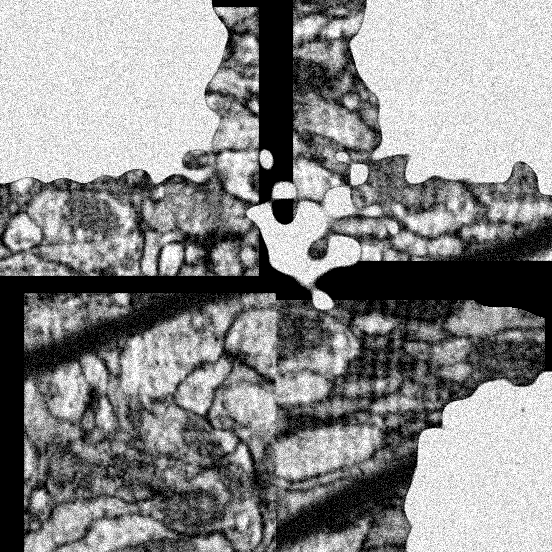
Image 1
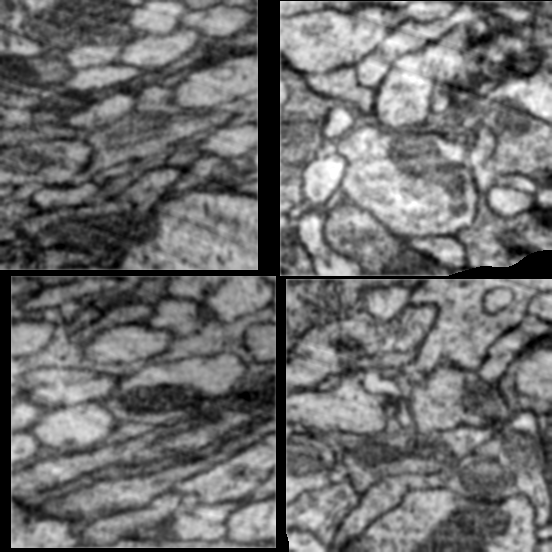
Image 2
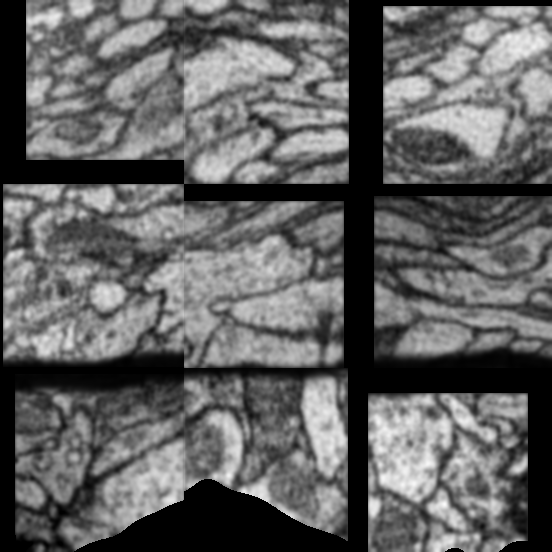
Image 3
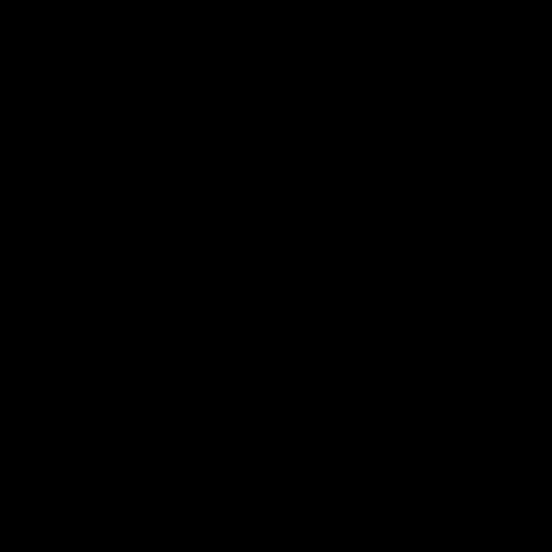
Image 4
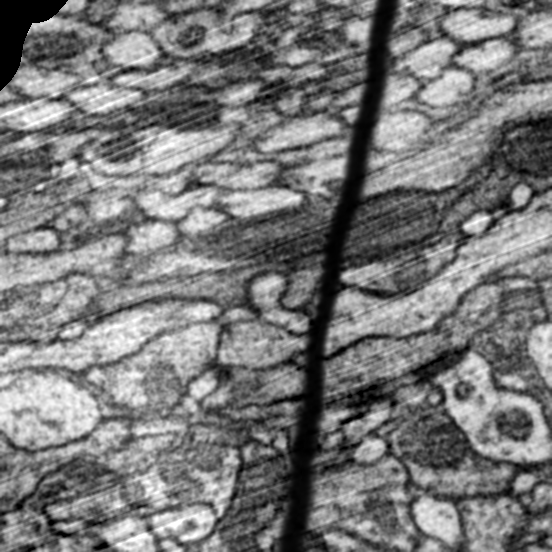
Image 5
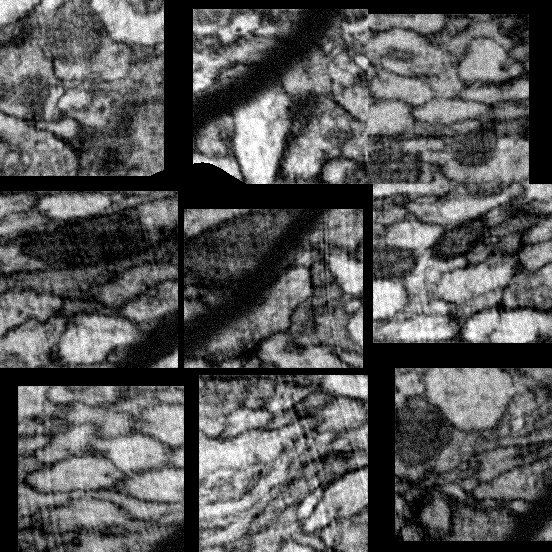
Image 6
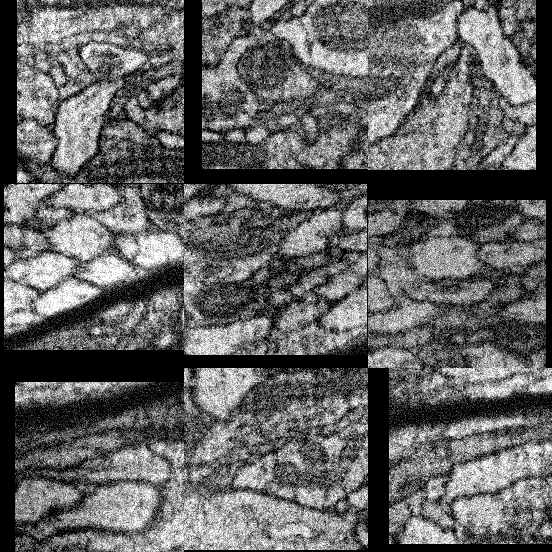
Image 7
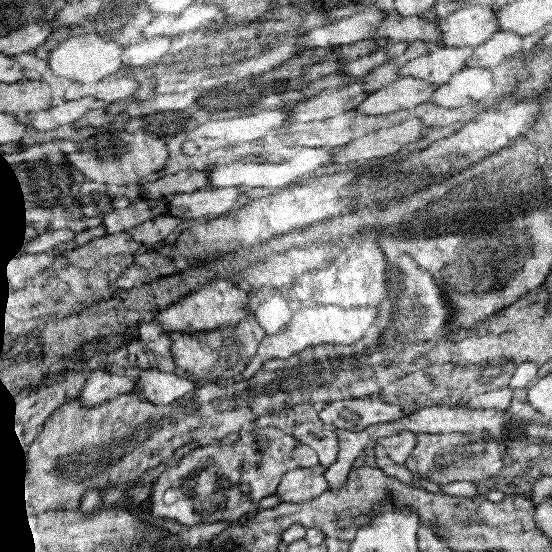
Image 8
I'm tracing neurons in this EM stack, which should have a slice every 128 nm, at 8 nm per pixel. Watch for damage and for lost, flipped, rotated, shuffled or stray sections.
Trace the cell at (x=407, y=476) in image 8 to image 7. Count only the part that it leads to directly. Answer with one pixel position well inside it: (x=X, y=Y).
(x=170, y=142)

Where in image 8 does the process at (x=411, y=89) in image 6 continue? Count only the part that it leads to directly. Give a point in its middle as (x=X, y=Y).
(x=24, y=97)

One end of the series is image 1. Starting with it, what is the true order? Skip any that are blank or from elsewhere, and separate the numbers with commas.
1, 2, 3, 5, 6, 7, 8

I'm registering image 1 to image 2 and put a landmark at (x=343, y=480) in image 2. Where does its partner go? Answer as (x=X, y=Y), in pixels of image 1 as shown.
(x=34, y=497)

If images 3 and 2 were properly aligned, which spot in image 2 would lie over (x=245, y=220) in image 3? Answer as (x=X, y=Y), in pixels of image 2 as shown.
(x=228, y=180)

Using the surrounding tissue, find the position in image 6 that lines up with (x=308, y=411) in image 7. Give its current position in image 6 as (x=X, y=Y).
(x=201, y=69)

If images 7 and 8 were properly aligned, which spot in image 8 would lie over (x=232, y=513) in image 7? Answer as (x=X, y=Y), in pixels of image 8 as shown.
(x=134, y=546)

